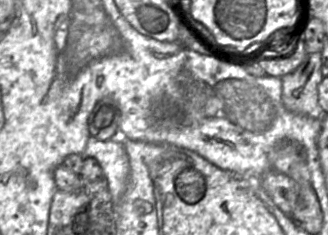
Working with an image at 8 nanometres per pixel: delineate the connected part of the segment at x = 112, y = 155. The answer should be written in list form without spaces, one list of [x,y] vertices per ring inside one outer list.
[[[90,137],[83,156],[98,161],[108,181],[108,186],[115,204],[126,190],[130,165],[123,138],[97,140]]]

